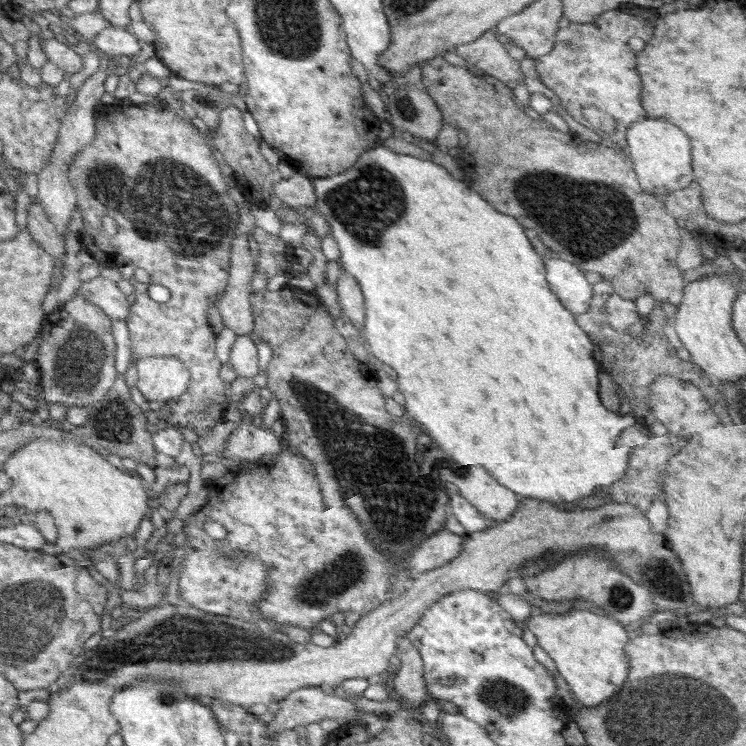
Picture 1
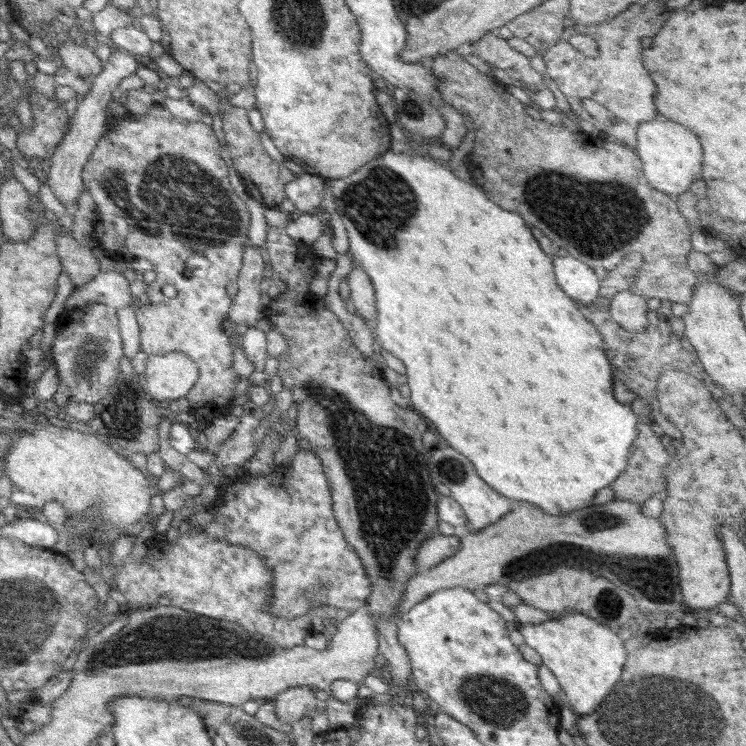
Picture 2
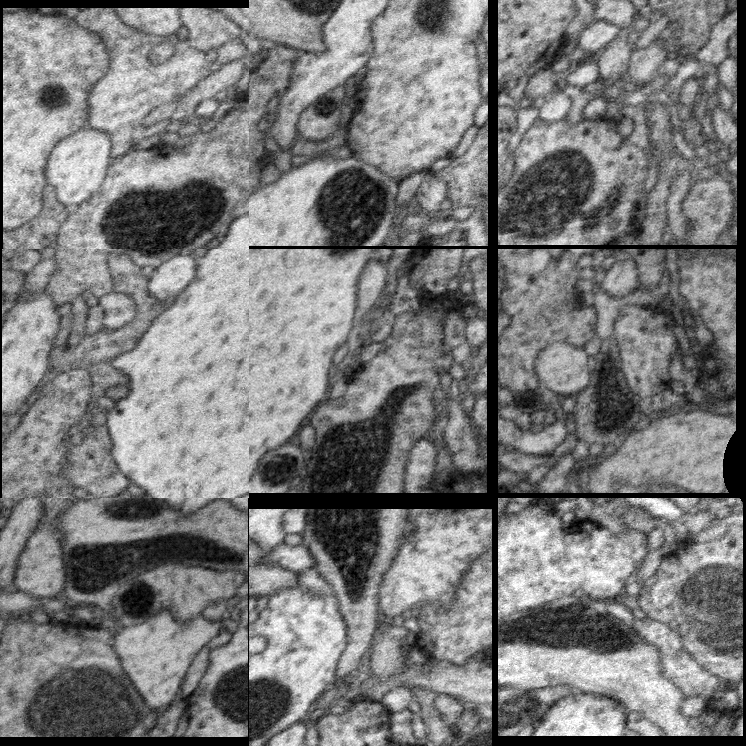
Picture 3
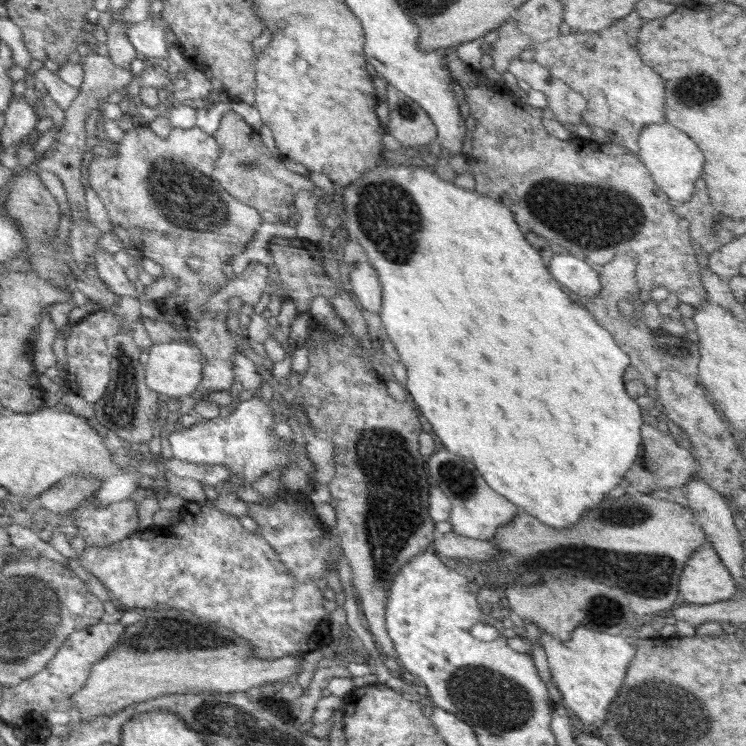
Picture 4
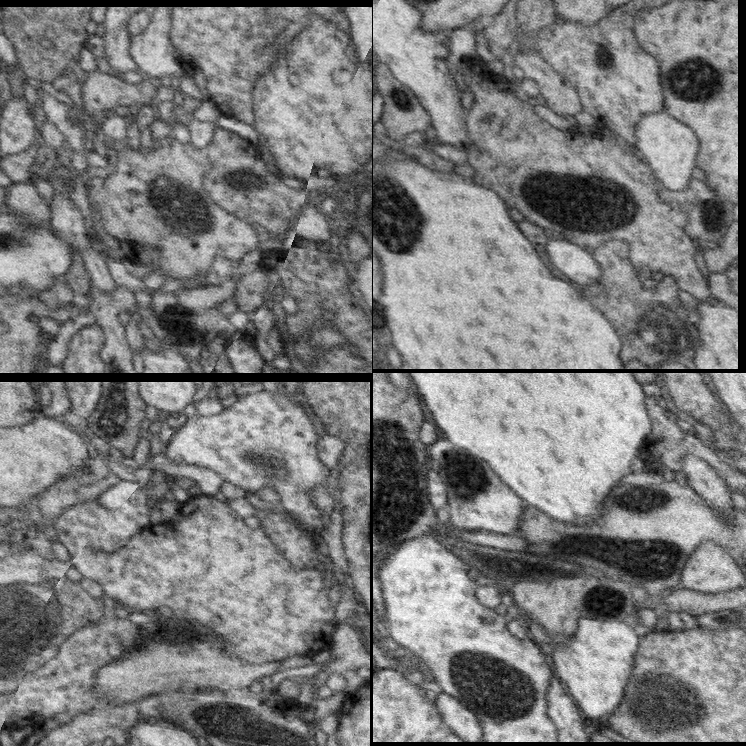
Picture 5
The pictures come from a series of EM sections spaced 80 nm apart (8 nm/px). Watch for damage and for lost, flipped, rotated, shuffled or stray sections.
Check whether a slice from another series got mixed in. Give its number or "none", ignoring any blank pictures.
none

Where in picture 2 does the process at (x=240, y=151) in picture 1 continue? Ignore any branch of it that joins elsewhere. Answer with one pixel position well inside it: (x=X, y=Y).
(x=253, y=164)

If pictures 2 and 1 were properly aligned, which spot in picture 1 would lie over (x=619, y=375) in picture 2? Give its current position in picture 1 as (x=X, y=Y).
(x=610, y=377)

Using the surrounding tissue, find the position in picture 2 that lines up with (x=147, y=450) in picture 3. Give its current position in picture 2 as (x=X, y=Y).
(x=600, y=450)

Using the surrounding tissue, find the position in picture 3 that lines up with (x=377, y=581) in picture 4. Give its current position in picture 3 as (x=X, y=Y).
(x=362, y=592)

